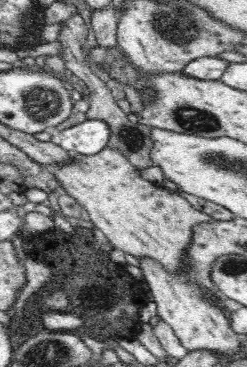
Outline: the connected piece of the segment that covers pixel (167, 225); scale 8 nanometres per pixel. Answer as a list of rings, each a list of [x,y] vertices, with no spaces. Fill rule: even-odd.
[[[108,144],[93,155],[73,152],[65,163],[51,163],[48,167],[59,186],[86,209],[90,225],[101,230],[115,248],[135,258],[155,259],[169,272],[182,269],[182,256],[192,239],[195,223],[213,219],[193,208],[177,192],[143,178],[130,159]]]

